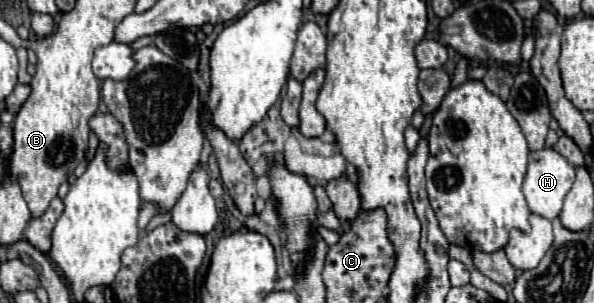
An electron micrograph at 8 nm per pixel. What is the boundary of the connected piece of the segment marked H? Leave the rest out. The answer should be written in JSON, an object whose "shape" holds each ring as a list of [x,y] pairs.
{"shape":[[[545,147],[541,151],[529,153],[529,169],[527,169],[527,175],[523,181],[523,195],[527,199],[531,213],[553,221],[563,207],[565,195],[573,187],[573,179],[575,179],[575,167],[563,155],[555,153],[553,149]]]}

